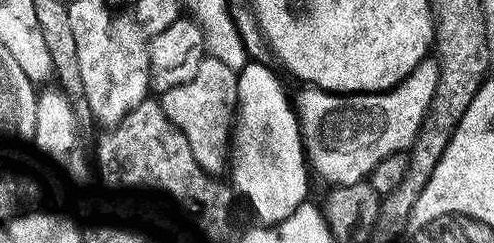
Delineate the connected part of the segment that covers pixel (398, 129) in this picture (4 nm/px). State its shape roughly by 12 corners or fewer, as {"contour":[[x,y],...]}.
{"contour":[[425,59],[394,88],[301,88],[306,153],[333,186],[411,148],[436,93]]}

